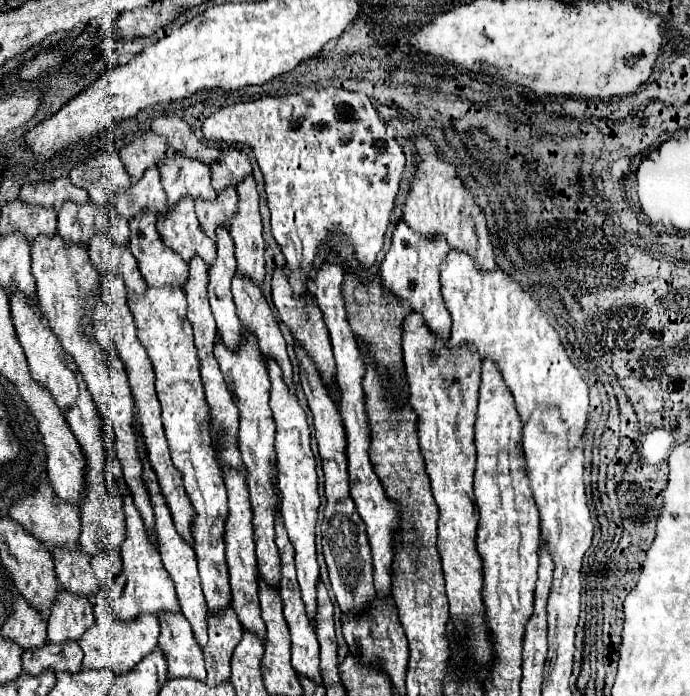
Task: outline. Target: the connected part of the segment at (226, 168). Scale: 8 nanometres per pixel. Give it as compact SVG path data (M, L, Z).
M223 150L221 160L211 166L211 174L213 174L215 192L223 192L229 186L237 188L245 178L253 176L253 170L245 152Z

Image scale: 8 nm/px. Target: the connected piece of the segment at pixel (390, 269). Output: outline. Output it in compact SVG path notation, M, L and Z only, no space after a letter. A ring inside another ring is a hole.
M401 220L395 228L391 248L379 268L383 292L391 294L395 298L407 300L411 304L411 310L419 312L423 316L427 328L437 336L437 340L443 340L443 342L449 338L449 328L451 328L451 318L447 316L447 308L443 306L441 288L439 288L441 264L445 262L445 256L449 252L447 248L449 246L443 238L423 240L421 236L415 236L415 232L411 232L407 228L407 224Z

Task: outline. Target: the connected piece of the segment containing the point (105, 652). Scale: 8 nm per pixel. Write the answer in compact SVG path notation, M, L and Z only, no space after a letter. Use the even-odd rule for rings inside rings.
M99 592L95 596L95 618L97 624L83 634L83 640L79 640L79 646L85 652L83 658L83 670L101 670L107 668L113 674L127 674L131 672L143 656L151 654L157 648L159 638L159 620L151 620L151 616L143 616L143 620L137 620L135 624L119 624L117 620L111 620L111 612L107 612L107 592Z

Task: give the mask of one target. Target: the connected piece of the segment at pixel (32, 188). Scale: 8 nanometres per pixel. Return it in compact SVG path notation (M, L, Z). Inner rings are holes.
M67 176L51 182L51 184L25 184L21 186L19 200L29 206L45 206L45 208L61 208L63 202L87 204L89 194L83 188L71 184Z

